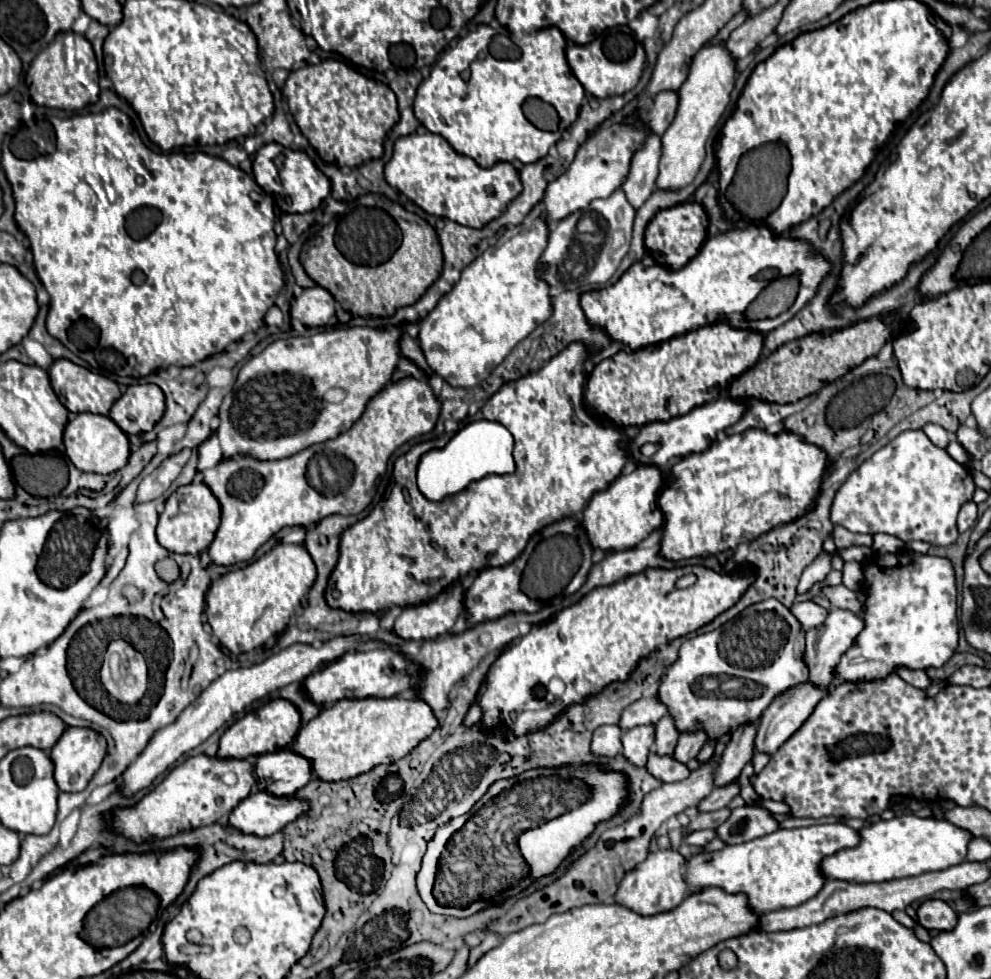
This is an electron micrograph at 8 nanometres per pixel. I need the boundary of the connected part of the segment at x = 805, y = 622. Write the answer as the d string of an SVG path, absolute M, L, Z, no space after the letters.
M803 601L803 603L793 605L793 607L791 607L791 613L801 621L801 625L803 625L805 631L807 631L807 629L813 629L813 627L817 627L817 625L821 625L821 623L827 619L827 615L829 615L827 609L815 605L813 601Z

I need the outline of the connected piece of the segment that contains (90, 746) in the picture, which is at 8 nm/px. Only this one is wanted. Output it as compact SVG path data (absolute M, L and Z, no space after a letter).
M67 727L61 739L51 749L51 761L53 761L53 779L59 785L61 791L77 793L87 787L95 771L101 767L101 761L105 757L107 743L103 735L99 735L93 729L81 729L81 727Z

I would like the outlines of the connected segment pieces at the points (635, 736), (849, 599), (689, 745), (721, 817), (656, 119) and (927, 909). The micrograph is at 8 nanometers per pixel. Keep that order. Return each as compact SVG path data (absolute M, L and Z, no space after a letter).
M653 725L635 727L621 735L621 743L623 743L623 757L635 767L645 767L647 757L655 743L655 729Z
M825 585L823 589L821 589L821 593L823 593L823 597L827 597L829 599L829 603L831 603L831 607L839 607L839 609L849 609L849 611L853 611L853 613L861 613L861 605L859 605L859 601L857 601L857 595L855 595L855 591L851 591L851 589L847 589L845 585Z
M699 731L699 733L683 733L679 737L679 743L677 743L675 751L673 751L673 757L677 761L681 761L681 763L687 763L689 759L697 757L703 743L705 743L705 733L703 731Z
M719 809L719 811L711 811L711 813L699 813L695 819L691 819L691 823L687 825L687 833L693 831L701 831L701 829L717 829L723 821L727 821L727 817L731 815L731 809Z
M673 91L659 93L655 97L653 107L645 115L647 129L651 129L653 135L661 135L667 129L667 125L671 125L675 111L677 111L677 93Z
M929 899L921 903L917 909L919 923L925 929L935 929L935 931L951 931L957 925L957 911L939 899Z

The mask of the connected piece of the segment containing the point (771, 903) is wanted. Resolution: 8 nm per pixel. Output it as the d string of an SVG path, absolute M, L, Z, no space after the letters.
M823 823L799 829L777 829L765 837L751 839L739 845L727 845L721 851L699 851L691 855L685 863L685 883L689 893L699 893L707 887L719 887L725 893L743 893L747 897L747 907L753 913L779 911L787 907L797 907L815 893L825 883L821 875L821 859L837 853L845 847L855 847L859 843L859 833L841 823Z

